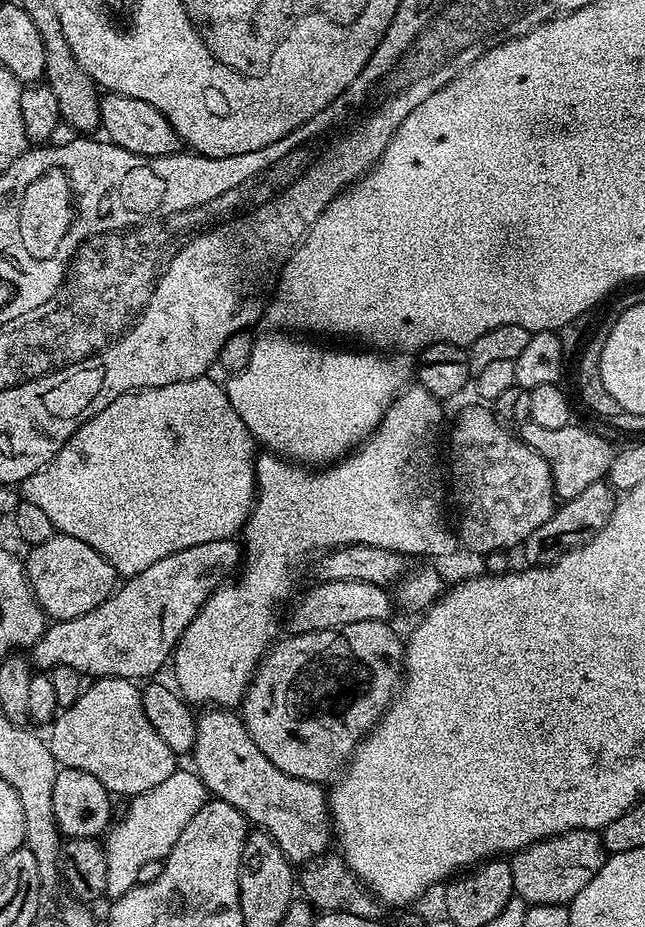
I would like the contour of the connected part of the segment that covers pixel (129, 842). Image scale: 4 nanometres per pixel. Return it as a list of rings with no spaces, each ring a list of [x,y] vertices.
[[[177,770],[159,786],[129,801],[124,818],[109,829],[104,840],[106,854],[105,895],[116,899],[137,885],[138,871],[143,864],[163,860],[198,810],[208,802],[210,793],[193,771]]]

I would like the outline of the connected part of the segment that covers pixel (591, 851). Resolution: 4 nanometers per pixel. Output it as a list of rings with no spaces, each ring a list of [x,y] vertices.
[[[570,830],[545,840],[539,840],[528,848],[521,848],[511,857],[514,874],[514,893],[528,906],[533,904],[569,905],[572,899],[602,870],[606,853],[600,832]]]

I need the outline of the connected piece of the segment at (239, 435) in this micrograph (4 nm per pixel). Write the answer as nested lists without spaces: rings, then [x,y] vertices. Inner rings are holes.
[[[207,375],[199,376],[186,382],[174,382],[157,388],[142,388],[139,392],[127,392],[106,410],[98,410],[94,418],[84,421],[74,430],[74,434],[58,450],[58,454],[46,466],[34,470],[30,478],[20,481],[18,496],[23,503],[39,506],[50,518],[57,533],[70,538],[78,538],[78,542],[86,542],[86,546],[94,546],[106,562],[110,562],[117,574],[127,578],[134,574],[142,574],[142,570],[154,566],[154,562],[162,562],[162,558],[170,558],[170,554],[178,554],[178,550],[190,550],[190,546],[202,546],[202,542],[218,542],[233,539],[243,529],[256,502],[256,457],[258,445],[253,440],[250,430],[246,430],[246,422],[238,418],[238,410],[230,406],[230,398],[223,383],[215,384]]]

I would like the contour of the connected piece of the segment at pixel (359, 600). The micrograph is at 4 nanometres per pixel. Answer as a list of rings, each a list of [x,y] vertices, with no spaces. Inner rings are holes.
[[[337,580],[316,582],[316,585],[300,601],[298,600],[291,605],[293,633],[334,630],[342,626],[350,626],[350,622],[387,621],[392,608],[394,609],[394,600],[389,589],[379,588],[370,582],[338,582]]]

